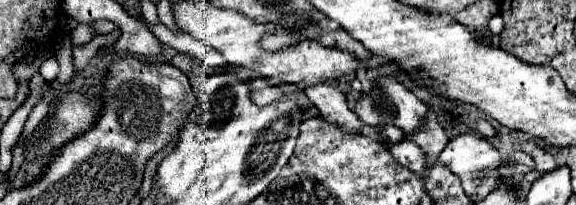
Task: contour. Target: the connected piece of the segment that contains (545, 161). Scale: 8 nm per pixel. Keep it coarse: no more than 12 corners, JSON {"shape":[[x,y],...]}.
{"shape":[[532,141],[522,143],[522,151],[532,155],[540,173],[558,167],[546,149]]}

